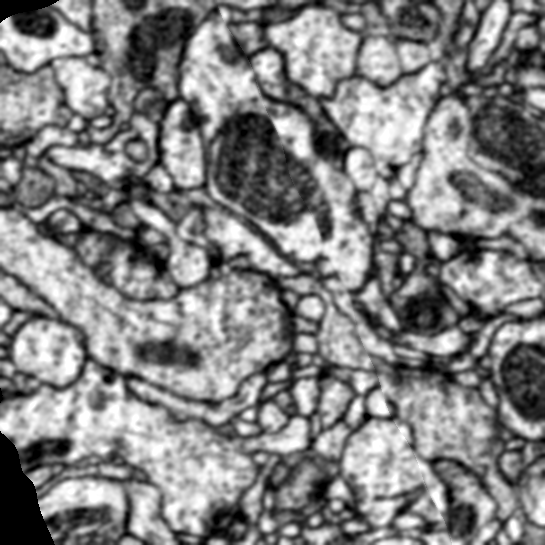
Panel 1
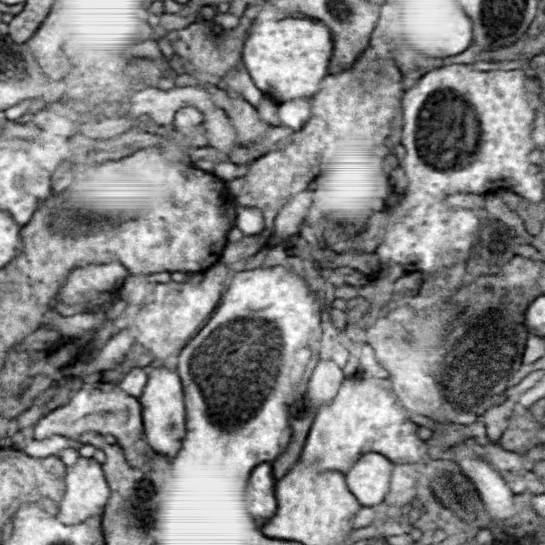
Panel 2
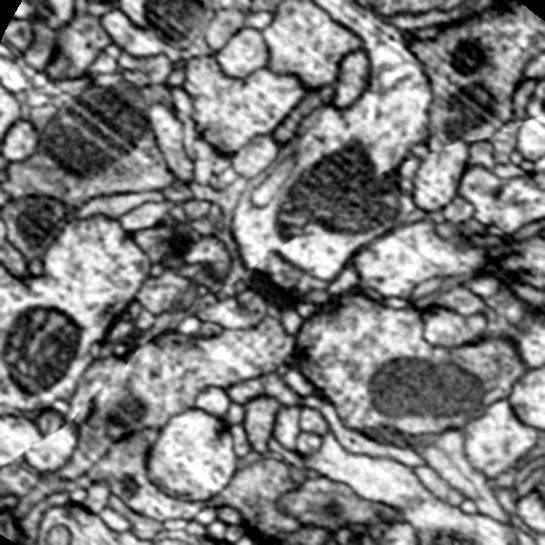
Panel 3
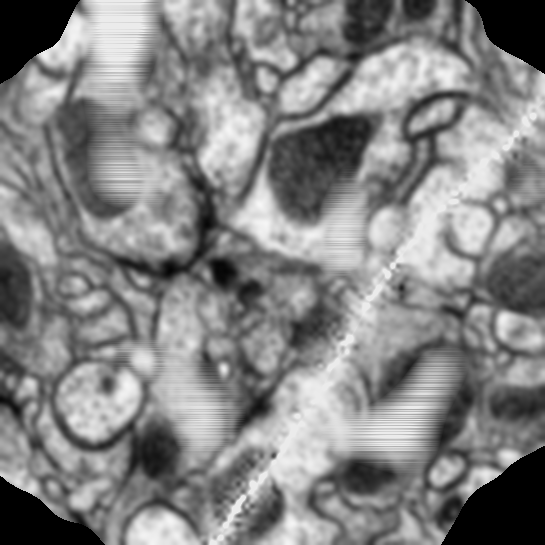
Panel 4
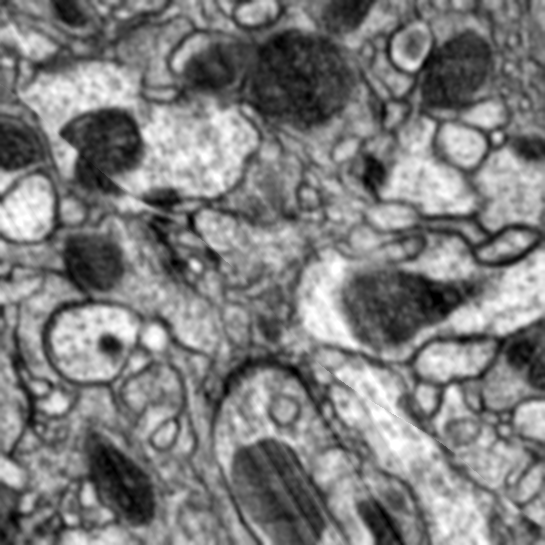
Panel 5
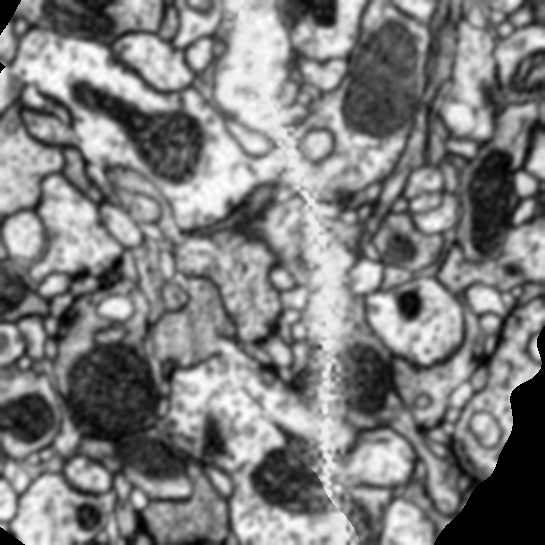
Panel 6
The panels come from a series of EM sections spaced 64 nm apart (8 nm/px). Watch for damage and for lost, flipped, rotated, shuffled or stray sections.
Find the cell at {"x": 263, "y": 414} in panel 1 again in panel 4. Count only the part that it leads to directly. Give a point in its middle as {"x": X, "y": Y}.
{"x": 72, "y": 284}

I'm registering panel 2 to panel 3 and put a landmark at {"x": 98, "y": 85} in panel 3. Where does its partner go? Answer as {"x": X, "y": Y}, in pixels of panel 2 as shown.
{"x": 494, "y": 396}

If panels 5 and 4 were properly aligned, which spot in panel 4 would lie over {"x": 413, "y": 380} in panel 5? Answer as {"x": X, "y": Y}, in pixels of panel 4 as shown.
{"x": 272, "y": 100}

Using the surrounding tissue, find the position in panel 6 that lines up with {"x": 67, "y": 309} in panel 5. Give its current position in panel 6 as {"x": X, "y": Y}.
{"x": 416, "y": 362}

